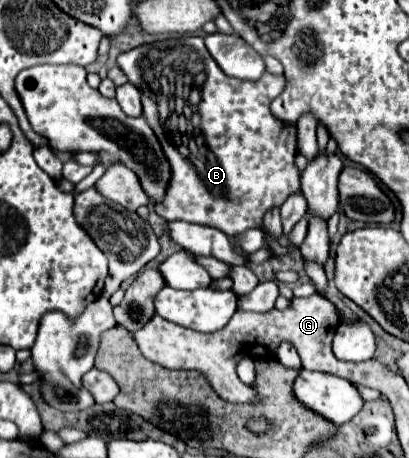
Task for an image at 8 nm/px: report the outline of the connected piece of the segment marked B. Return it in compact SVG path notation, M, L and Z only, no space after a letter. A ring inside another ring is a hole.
M184 36L184 38L168 38L168 40L158 40L158 42L152 42L152 44L142 44L142 46L136 46L128 52L122 52L118 56L118 66L122 68L122 72L128 76L130 84L134 84L140 94L142 94L142 114L148 122L150 128L154 128L156 132L156 138L160 140L160 146L164 148L164 154L168 156L168 164L172 168L172 184L168 184L168 192L164 194L164 200L160 200L160 204L154 204L154 210L158 216L162 216L164 220L172 222L172 220L184 220L184 222L192 222L192 224L204 224L204 226L212 226L212 228L218 228L222 232L226 232L228 236L234 236L234 234L242 234L246 232L248 228L258 228L262 226L262 218L264 218L264 212L274 208L274 206L280 206L288 194L300 190L300 172L294 164L294 158L296 158L296 126L294 124L280 124L280 120L274 118L274 114L270 112L270 102L284 90L284 76L280 74L270 74L270 72L264 72L264 76L260 80L240 80L240 78L230 78L226 76L218 64L214 62L214 58L208 54L206 46L204 46L204 38L198 38L198 36ZM190 70L204 70L206 74L206 80L204 84L200 86L200 102L198 104L190 104Z

